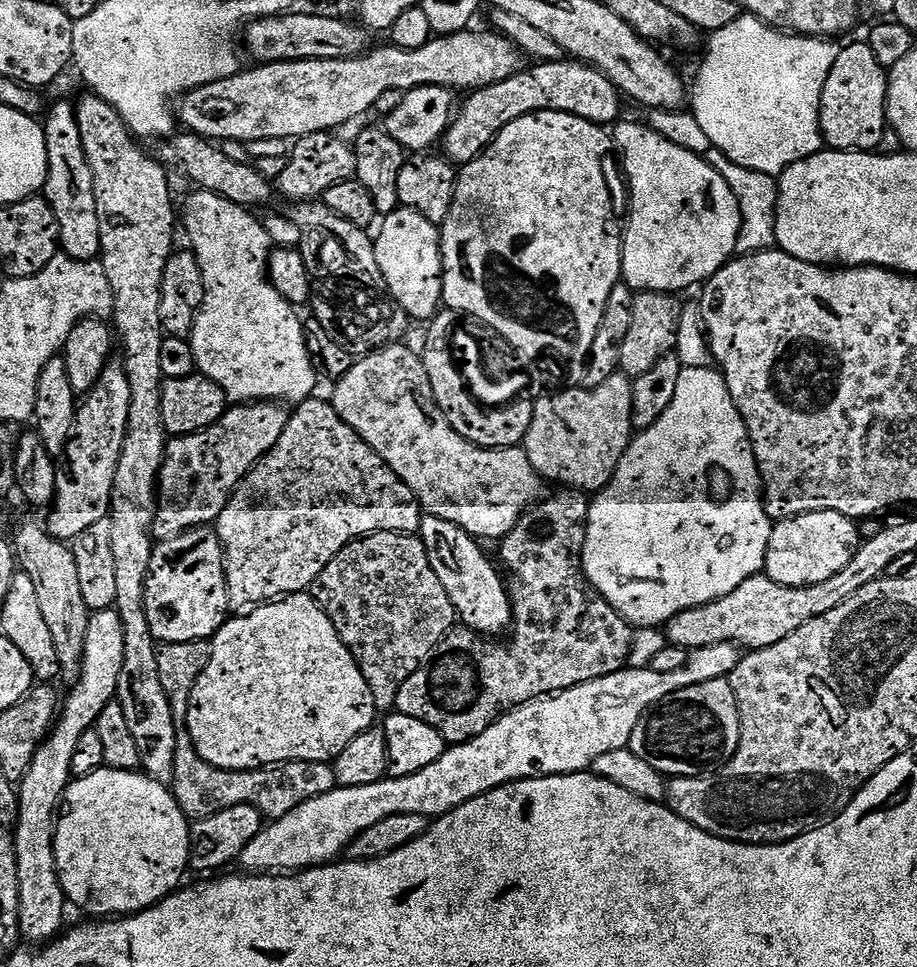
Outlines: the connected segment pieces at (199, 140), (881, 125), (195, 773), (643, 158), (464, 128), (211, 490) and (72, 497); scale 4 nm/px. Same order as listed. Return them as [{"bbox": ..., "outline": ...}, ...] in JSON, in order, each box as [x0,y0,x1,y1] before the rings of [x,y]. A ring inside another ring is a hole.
[{"bbox":[158,135,274,210],"outline":[[[173,135],[161,143],[164,145],[161,146],[160,152],[158,151],[158,159],[165,169],[177,168],[197,189],[218,194],[249,210],[255,209],[255,204],[266,203],[272,192],[274,196],[273,185],[266,177],[260,176],[259,170],[254,168],[256,166],[226,158],[220,146],[211,140],[205,140],[203,136],[183,135]]]},{"bbox":[820,42,888,152],"outline":[[[867,42],[841,47],[826,78],[820,99],[820,129],[824,143],[838,152],[870,152],[879,149],[888,128],[888,74],[874,58]]]},{"bbox":[158,640,337,821],"outline":[[[207,640],[160,644],[158,648],[158,674],[162,674],[174,722],[180,726],[176,730],[174,774],[170,787],[178,806],[189,821],[210,818],[222,810],[230,810],[230,806],[243,804],[254,806],[260,811],[261,816],[274,821],[290,814],[290,810],[298,810],[302,802],[310,802],[310,798],[330,794],[330,790],[337,788],[336,770],[331,763],[291,760],[285,764],[270,764],[267,768],[255,768],[249,772],[231,772],[222,770],[218,766],[210,766],[210,762],[206,762],[198,755],[192,745],[190,734],[183,725],[186,722],[194,682],[198,682],[202,670],[206,670],[206,662],[210,662],[211,653],[212,645]]]},{"bbox":[614,123,743,294],"outline":[[[617,123],[614,128],[614,144],[622,157],[622,172],[626,177],[627,191],[630,193],[630,215],[626,220],[624,257],[622,258],[623,283],[629,284],[636,292],[670,292],[673,294],[680,294],[683,288],[692,288],[695,284],[697,286],[703,285],[714,274],[718,274],[718,270],[723,264],[728,263],[737,255],[743,224],[740,200],[734,194],[734,190],[730,190],[726,178],[722,178],[722,174],[718,174],[718,170],[714,170],[714,166],[708,163],[703,155],[695,156],[690,149],[683,148],[682,145],[675,144],[672,140],[667,140],[662,133],[655,132],[654,129],[647,128],[644,124],[624,123]]]},{"bbox":[442,58,621,166],"outline":[[[565,58],[536,62],[531,66],[533,68],[529,72],[515,72],[510,78],[485,88],[477,88],[469,95],[472,97],[468,105],[455,113],[448,131],[444,133],[442,152],[447,159],[457,166],[469,164],[475,156],[492,145],[492,139],[506,126],[510,126],[510,122],[531,112],[569,112],[601,126],[615,125],[621,119],[620,89],[614,87],[610,78],[591,64]]]},{"bbox":[155,402,289,538],"outline":[[[244,402],[229,407],[220,420],[204,432],[169,439],[160,481],[156,484],[155,535],[160,538],[180,536],[190,528],[202,528],[215,522],[245,474],[276,445],[278,438],[282,438],[289,415],[289,409],[280,402]]]},{"bbox":[46,359,130,542],"outline":[[[119,359],[108,361],[102,378],[83,397],[76,410],[76,429],[68,441],[66,461],[68,472],[56,477],[56,499],[47,513],[46,527],[59,540],[71,542],[82,530],[105,519],[112,506],[114,470],[118,470],[118,458],[122,454],[122,442],[126,438],[126,422],[130,418],[130,378],[126,378],[124,365]]]}]

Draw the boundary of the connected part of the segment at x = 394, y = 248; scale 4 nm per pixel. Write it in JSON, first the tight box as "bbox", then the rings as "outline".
{"bbox":[374,207,444,321],"outline":[[[401,207],[383,217],[379,228],[380,233],[375,233],[374,243],[384,279],[383,287],[388,288],[387,295],[395,301],[403,315],[405,312],[416,320],[431,321],[441,311],[444,299],[444,255],[440,249],[440,228],[422,218],[422,214]]]}

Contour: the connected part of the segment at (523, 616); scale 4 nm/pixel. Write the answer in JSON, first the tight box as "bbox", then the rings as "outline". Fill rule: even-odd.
{"bbox":[395,490,633,745],"outline":[[[560,490],[557,492],[560,492],[557,496],[552,496],[549,500],[541,499],[539,502],[533,504],[520,517],[520,520],[514,526],[514,530],[510,530],[510,534],[506,534],[504,539],[499,541],[498,544],[501,560],[499,560],[499,563],[503,565],[506,572],[506,567],[508,567],[509,573],[507,572],[507,575],[510,577],[510,580],[510,575],[512,575],[513,580],[511,580],[510,584],[512,615],[515,620],[514,631],[511,633],[511,636],[513,635],[512,640],[506,641],[505,644],[496,644],[500,642],[492,638],[485,638],[480,633],[473,632],[470,628],[457,626],[440,643],[440,647],[432,659],[427,664],[423,664],[417,672],[410,674],[410,678],[406,678],[406,682],[402,682],[402,686],[398,690],[395,711],[402,714],[410,714],[410,718],[422,718],[422,722],[434,726],[434,730],[438,730],[438,734],[442,734],[442,738],[449,745],[465,744],[467,740],[472,740],[478,734],[485,732],[505,712],[513,712],[516,708],[521,708],[523,704],[529,704],[532,700],[542,700],[545,696],[564,692],[567,688],[573,688],[582,682],[606,678],[610,674],[621,672],[624,668],[629,667],[628,659],[630,658],[630,650],[632,649],[633,625],[624,620],[622,614],[618,610],[614,610],[614,606],[610,606],[610,602],[606,602],[606,598],[599,596],[595,588],[584,576],[584,539],[588,530],[589,497],[579,490]]]}

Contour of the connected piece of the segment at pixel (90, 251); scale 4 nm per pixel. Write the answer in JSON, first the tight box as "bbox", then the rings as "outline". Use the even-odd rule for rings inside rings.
{"bbox":[42,99,100,260],"outline":[[[71,99],[60,100],[51,108],[52,105],[42,120],[48,159],[48,177],[42,195],[54,210],[54,218],[58,218],[59,251],[75,260],[94,260],[100,255],[98,202],[94,194],[94,174],[90,174],[86,150],[82,150],[82,134],[78,131],[76,105]]]}

